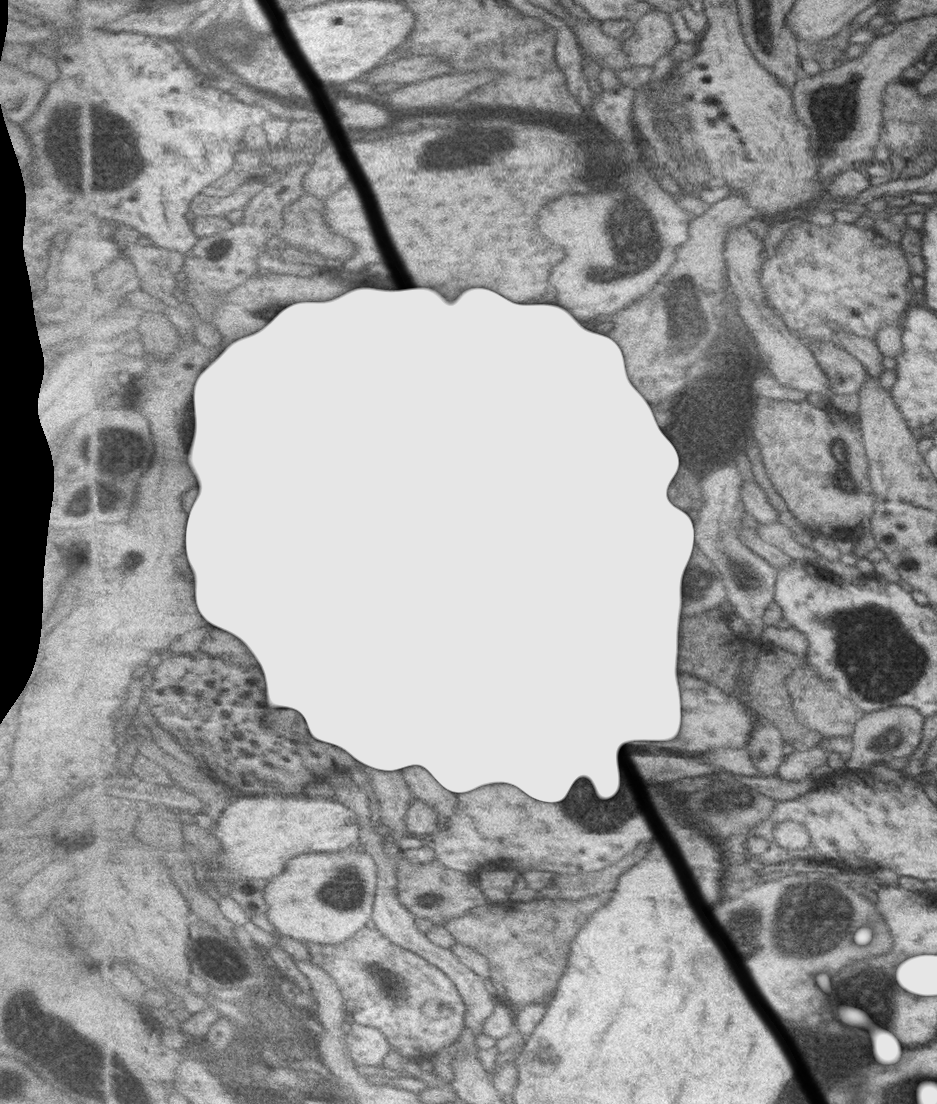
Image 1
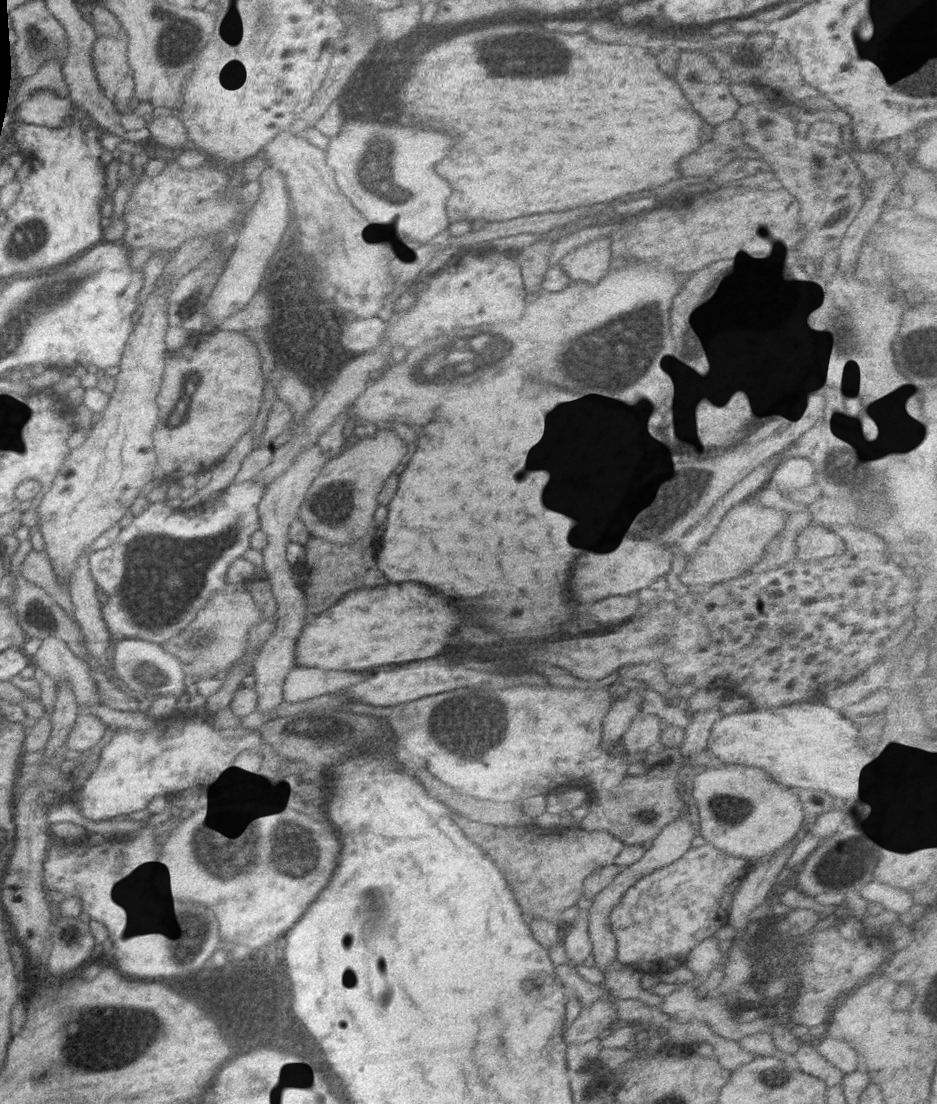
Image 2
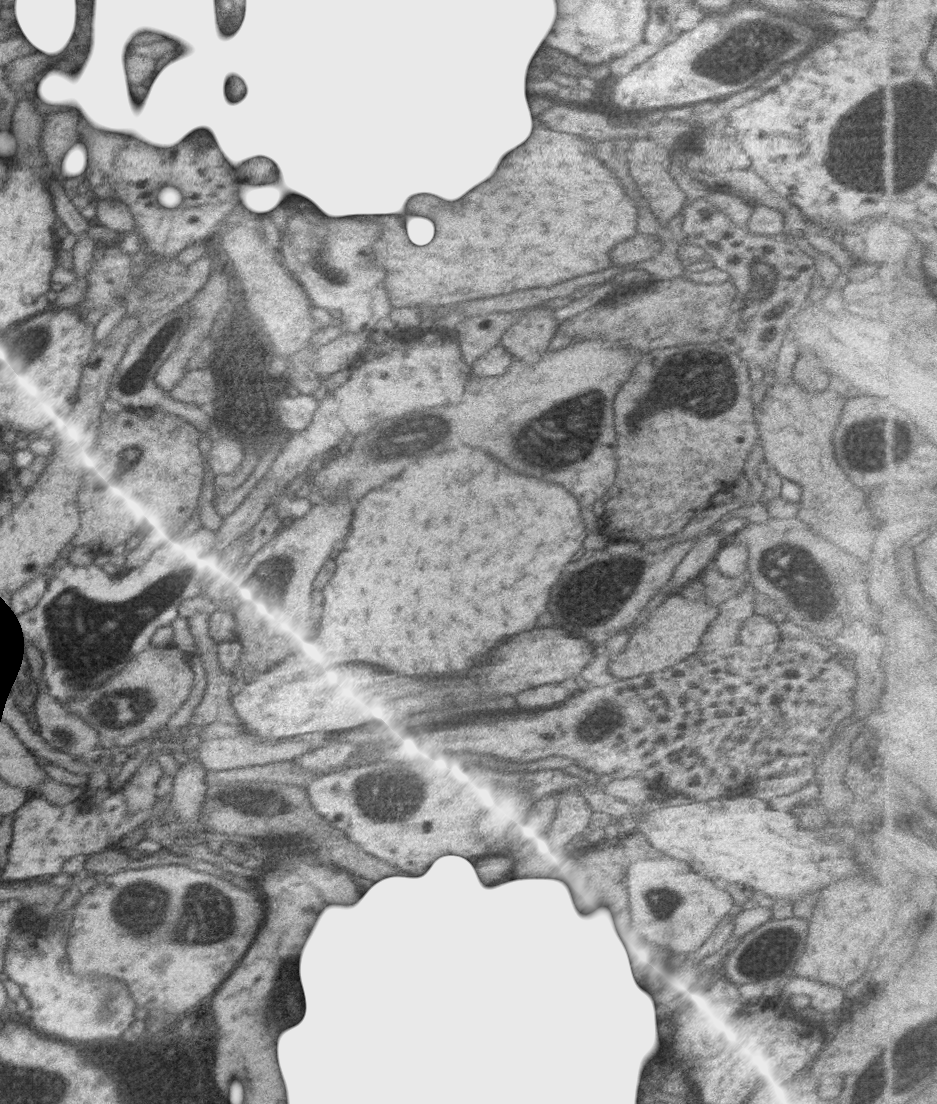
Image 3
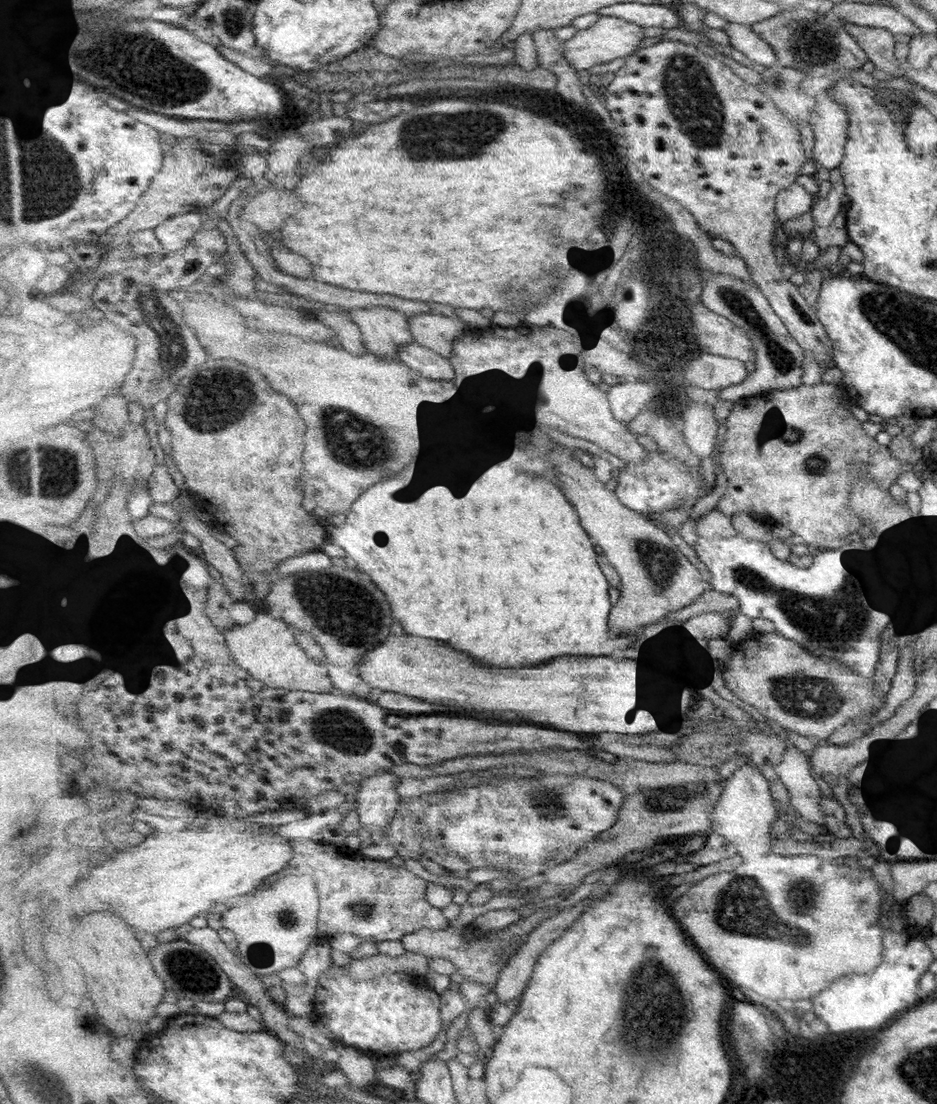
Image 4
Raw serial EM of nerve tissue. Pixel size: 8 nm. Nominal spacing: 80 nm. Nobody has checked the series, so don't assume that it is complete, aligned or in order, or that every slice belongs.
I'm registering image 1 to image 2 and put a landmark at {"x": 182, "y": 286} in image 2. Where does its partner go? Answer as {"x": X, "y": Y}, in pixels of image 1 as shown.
{"x": 840, "y": 350}

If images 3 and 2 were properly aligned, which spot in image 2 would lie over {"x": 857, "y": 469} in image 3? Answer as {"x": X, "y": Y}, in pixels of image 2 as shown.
{"x": 918, "y": 375}

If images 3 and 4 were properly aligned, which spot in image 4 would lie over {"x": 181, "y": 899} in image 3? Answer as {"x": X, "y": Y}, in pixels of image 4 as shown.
{"x": 762, "y": 891}

